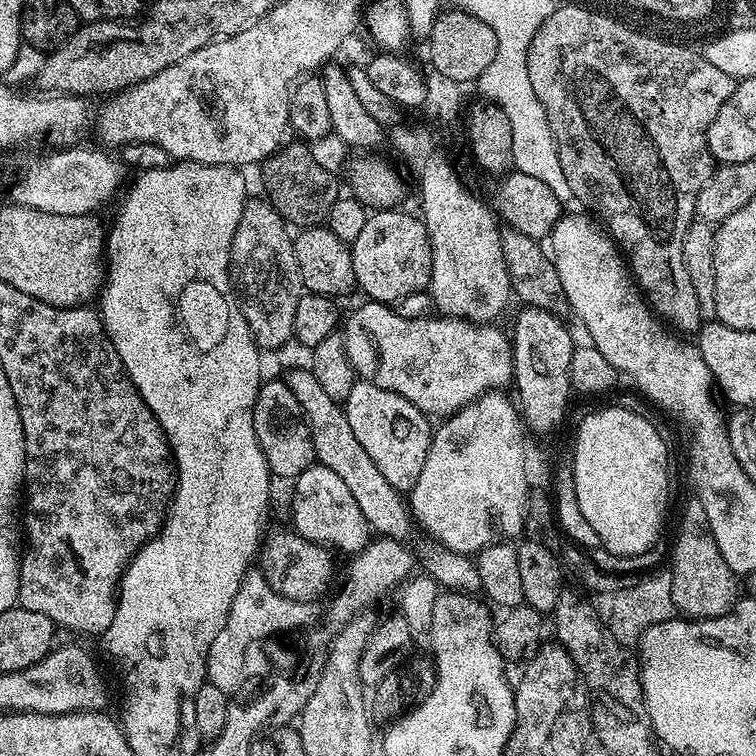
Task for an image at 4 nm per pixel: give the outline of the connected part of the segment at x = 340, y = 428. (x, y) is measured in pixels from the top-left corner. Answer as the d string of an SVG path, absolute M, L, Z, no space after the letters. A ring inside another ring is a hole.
M307 367L292 368L286 375L286 382L298 398L298 406L302 406L304 419L314 442L315 463L326 466L326 470L334 470L338 478L350 489L354 502L358 502L358 510L362 510L362 518L366 518L369 529L384 538L404 538L414 522L407 499L378 471L378 466L370 459L370 454L362 450L358 438L354 438L354 429L350 426L350 418L346 418L343 407L326 390L322 390L318 378Z

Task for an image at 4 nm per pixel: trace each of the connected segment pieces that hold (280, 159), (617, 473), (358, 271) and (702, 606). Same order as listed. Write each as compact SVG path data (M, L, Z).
M295 142L296 144L281 143L275 152L271 152L262 162L264 168L264 192L266 197L281 219L289 225L297 224L297 229L308 228L308 220L313 220L317 226L323 225L330 214L330 206L341 196L342 188L336 181L336 176L311 152L309 145L304 142Z
M600 408L597 412L592 412L580 424L580 429L576 432L576 453L570 456L572 462L572 473L574 474L574 486L578 494L578 506L582 510L582 515L590 526L594 526L594 534L598 534L600 548L605 553L614 556L637 556L642 554L653 544L661 539L660 527L664 524L664 511L668 508L668 444L664 441L664 436L647 420L644 416L639 416L636 412L631 412L628 408Z
M376 210L371 213L362 226L358 238L354 238L351 244L352 262L356 288L364 291L369 301L395 306L400 303L406 294L423 292L429 287L432 279L432 251L426 234L426 226L419 215L411 216L408 212L401 210Z
M695 498L689 500L680 516L680 529L676 532L676 541L673 542L672 548L670 544L673 602L677 613L693 620L709 620L715 616L725 616L732 611L732 605L738 599L738 576L730 570L730 566L726 566L722 550L718 550L718 542L714 542L714 534L710 530L710 522L706 518L702 502Z

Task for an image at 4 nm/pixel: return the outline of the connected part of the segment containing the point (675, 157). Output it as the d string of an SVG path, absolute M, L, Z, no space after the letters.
M573 2L561 3L557 6L553 14L549 16L548 20L542 22L541 28L534 34L528 51L528 73L530 74L530 86L534 86L534 94L538 94L538 102L542 102L546 122L550 126L552 137L556 143L558 162L562 162L560 174L563 183L565 185L568 183L569 190L586 207L593 208L597 212L595 215L602 221L608 235L616 241L631 271L632 279L636 281L640 291L643 292L653 313L665 325L675 329L677 333L699 333L700 325L705 323L705 319L698 306L698 294L694 290L694 282L690 282L690 270L686 270L686 262L682 258L682 238L686 238L686 230L696 216L698 190L702 190L702 186L706 186L706 178L710 178L714 167L712 155L708 153L708 127L710 122L714 122L718 110L722 110L722 102L726 102L726 98L730 98L730 94L734 94L737 81L730 74L718 70L718 66L712 65L711 62L704 63L704 60L697 60L696 56L685 49L657 44L644 30L627 32L619 24L613 24L611 20L604 20L604 17L588 15L588 12L580 11Z

